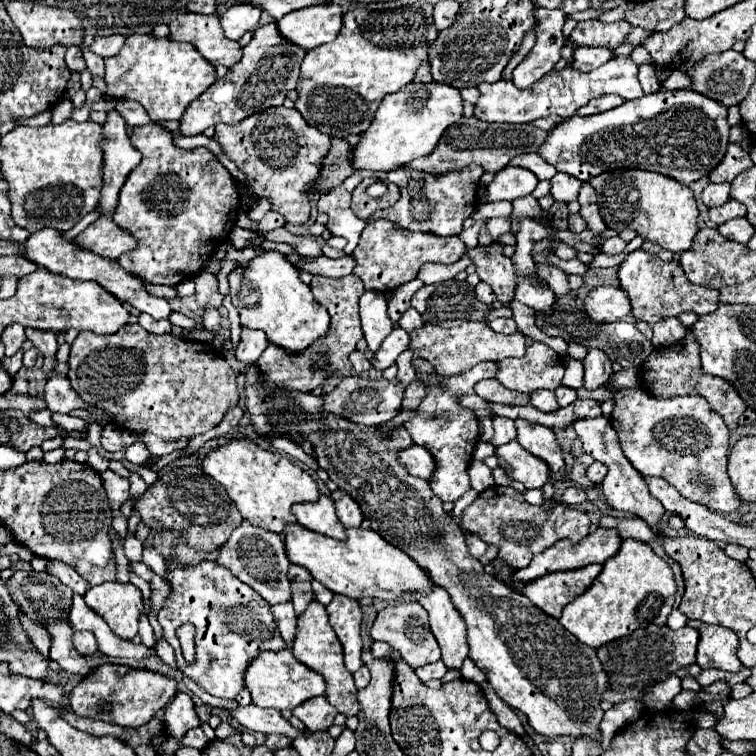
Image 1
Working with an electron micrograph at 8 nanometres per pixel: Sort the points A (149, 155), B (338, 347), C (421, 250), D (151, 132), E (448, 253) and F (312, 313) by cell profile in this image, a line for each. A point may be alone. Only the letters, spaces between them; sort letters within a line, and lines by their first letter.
A D
B
C E
F

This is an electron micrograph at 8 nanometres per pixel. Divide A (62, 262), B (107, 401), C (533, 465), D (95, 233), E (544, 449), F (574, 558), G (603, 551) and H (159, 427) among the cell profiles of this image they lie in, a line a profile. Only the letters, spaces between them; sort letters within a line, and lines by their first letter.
A
B H
C
D
E
F G

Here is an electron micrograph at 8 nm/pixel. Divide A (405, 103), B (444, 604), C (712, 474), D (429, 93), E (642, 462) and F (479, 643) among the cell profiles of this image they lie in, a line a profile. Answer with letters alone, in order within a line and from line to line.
A D
B
C E
F

